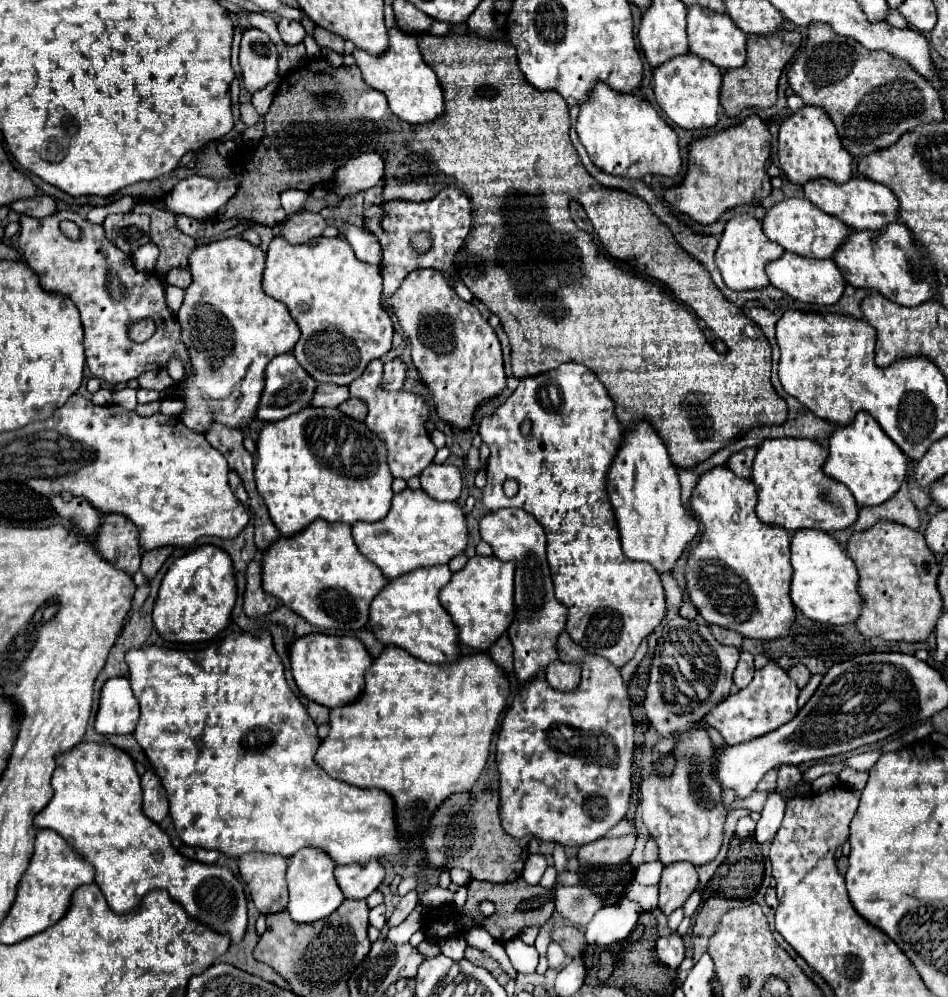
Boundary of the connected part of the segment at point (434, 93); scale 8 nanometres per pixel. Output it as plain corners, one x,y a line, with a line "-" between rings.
392,28
388,36
390,36
390,48
382,56
372,56
362,50
354,50
352,54
358,62
358,68
362,70
366,84
382,92
388,100
390,110
404,122
424,124
424,122
436,120
444,112
444,94
436,74
424,62
418,50
418,38
402,32
400,28

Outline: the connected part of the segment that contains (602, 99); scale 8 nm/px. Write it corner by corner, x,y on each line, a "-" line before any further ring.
604,82
596,84
592,96
580,106
576,132
590,160
608,174
642,180
646,174
676,176
682,168
678,136
658,112
636,94
618,94

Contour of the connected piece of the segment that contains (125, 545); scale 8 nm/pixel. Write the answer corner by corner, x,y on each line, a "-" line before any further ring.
112,512
102,514
96,546
108,560
114,560
114,564
118,564
118,568
126,570
130,576
134,576
138,570
142,558
138,538
138,528
126,516

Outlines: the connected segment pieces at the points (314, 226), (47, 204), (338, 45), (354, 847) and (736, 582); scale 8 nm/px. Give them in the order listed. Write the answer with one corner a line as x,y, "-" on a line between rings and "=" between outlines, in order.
298,212
294,214
278,232
290,242
290,244
306,244
310,240
316,240
322,236
326,228
326,218
322,214
314,212
=
38,194
28,200
14,200
14,204
10,204
10,208
16,210
18,214
32,216
32,218
44,218
44,216
50,216
56,212
54,200
46,194
=
314,28
314,40
320,44
320,46
328,46
332,48
334,52
338,54
344,54
344,44
342,44
342,38
324,30
324,28
=
240,632
240,634
228,634
222,640
212,642
206,646
206,650
170,650
160,646
146,646
126,652
126,664
130,674
130,686
138,702
142,702
140,720
136,724
134,736
138,744
142,746
146,758
150,760
152,768
156,770
158,778
164,784
164,790
168,794
170,802
170,816
174,822
174,828
184,844
188,846
200,846
208,850
220,850
226,856
242,856
248,852
266,852
266,854
280,854
284,858
292,856
304,846
322,848
330,854
330,858
336,864
350,864
350,862
366,862
366,860
382,860
384,856
402,856
406,846
414,846
420,840
400,840
394,828
394,806
390,802
390,796
378,788
358,788
346,782
338,782
330,778
318,764
314,762
314,752
320,746
320,738
316,734
316,724
310,720
306,708
302,702
294,696
290,686
284,678
284,666
272,646
272,636
268,632
=
726,466
700,478
690,506
700,516
704,534
688,558
686,590
708,624
740,632
744,638
772,640
784,638
796,620
790,600
790,534
784,528
762,524
756,516
756,502
754,482
738,478

